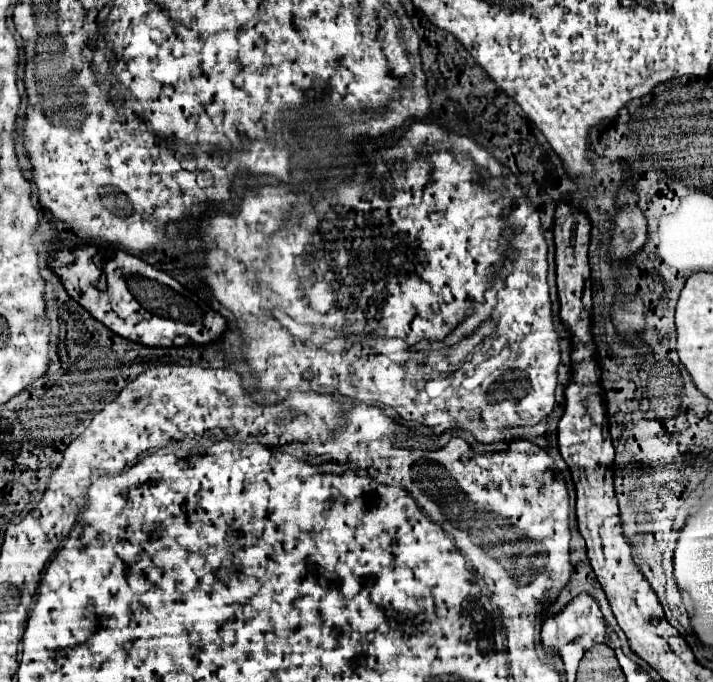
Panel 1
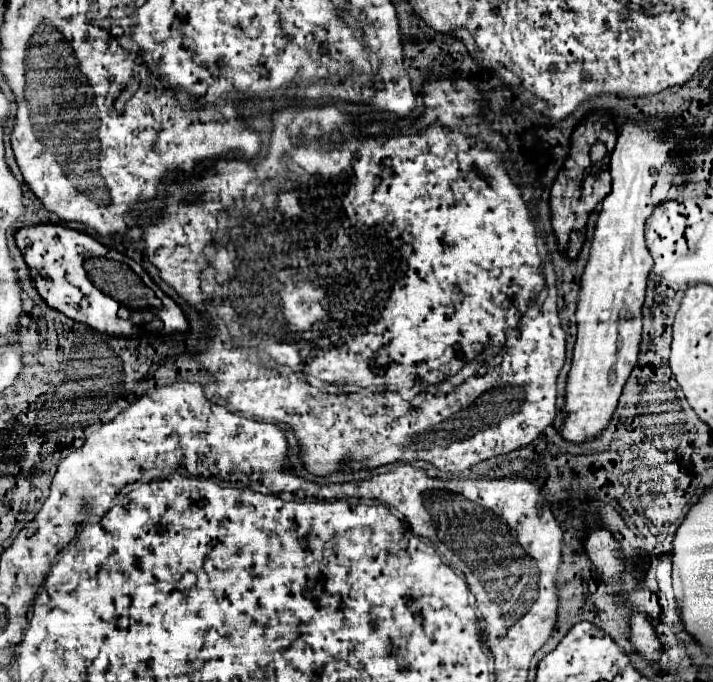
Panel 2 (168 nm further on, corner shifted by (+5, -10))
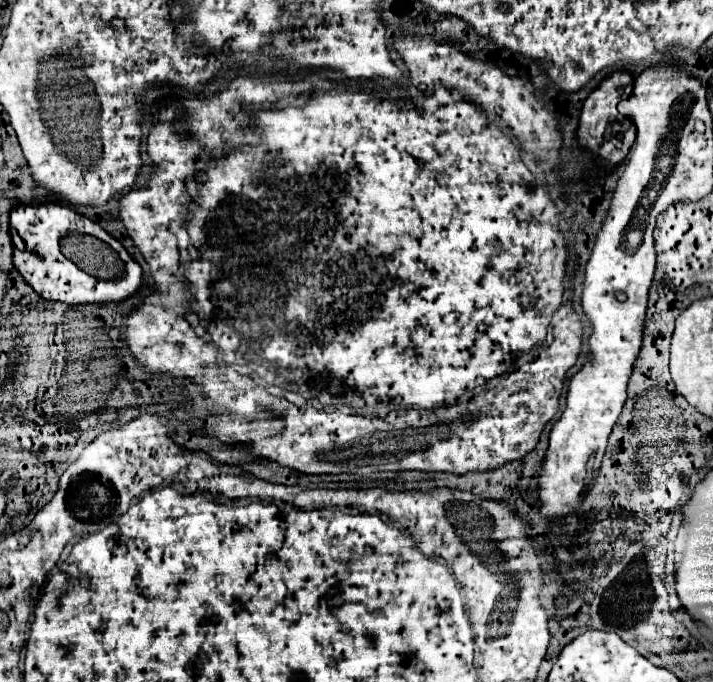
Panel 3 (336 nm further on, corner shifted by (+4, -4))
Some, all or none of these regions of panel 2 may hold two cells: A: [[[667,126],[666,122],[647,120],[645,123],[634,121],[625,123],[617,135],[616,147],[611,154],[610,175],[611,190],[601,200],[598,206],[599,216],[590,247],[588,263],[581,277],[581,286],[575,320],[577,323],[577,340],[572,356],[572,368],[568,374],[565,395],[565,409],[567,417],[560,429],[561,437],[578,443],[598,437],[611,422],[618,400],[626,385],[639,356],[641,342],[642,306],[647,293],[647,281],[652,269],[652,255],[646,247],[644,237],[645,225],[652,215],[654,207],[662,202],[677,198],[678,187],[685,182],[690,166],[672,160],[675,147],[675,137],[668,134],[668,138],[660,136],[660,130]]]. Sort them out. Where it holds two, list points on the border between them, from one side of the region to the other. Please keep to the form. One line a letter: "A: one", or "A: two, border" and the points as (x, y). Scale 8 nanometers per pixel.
A: one

